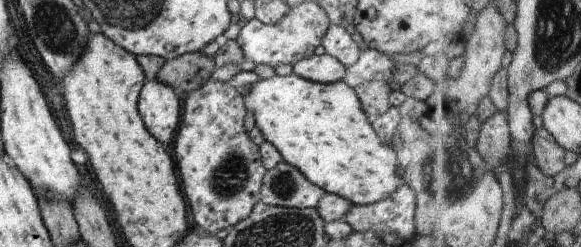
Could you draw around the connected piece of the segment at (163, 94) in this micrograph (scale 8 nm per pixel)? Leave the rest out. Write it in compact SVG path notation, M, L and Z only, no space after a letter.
M146 80L138 98L138 111L149 134L161 144L169 144L175 138L181 106L179 96L169 84Z

